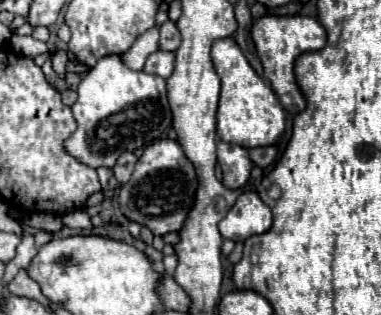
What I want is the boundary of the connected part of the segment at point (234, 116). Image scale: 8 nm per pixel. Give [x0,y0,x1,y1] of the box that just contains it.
[212,37,286,149]

